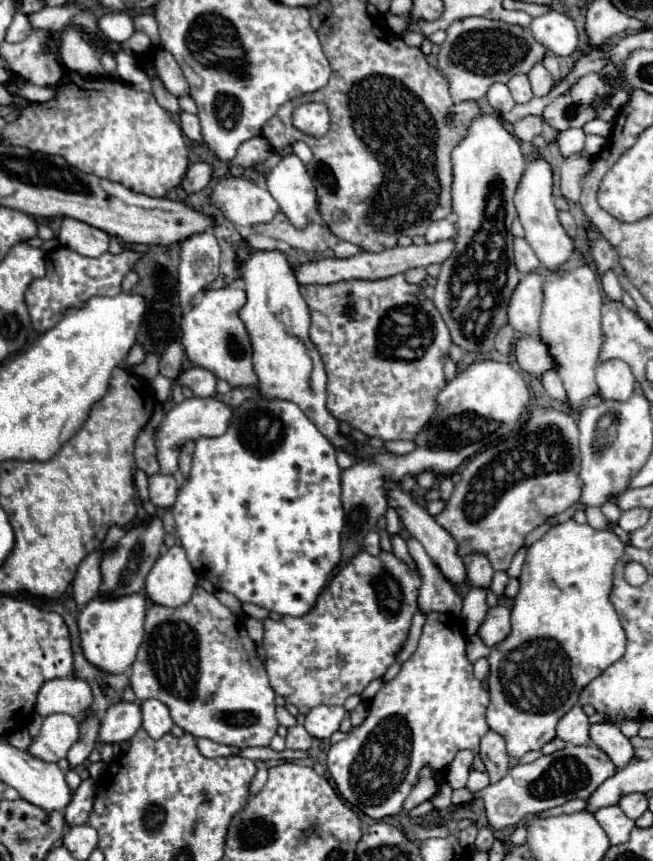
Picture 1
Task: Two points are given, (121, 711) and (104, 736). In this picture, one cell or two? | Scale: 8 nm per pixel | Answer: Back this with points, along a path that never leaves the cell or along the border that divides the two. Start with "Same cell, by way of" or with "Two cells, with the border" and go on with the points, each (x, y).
Same cell, by way of (111, 721)

